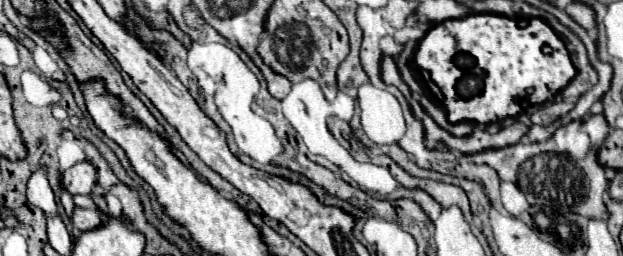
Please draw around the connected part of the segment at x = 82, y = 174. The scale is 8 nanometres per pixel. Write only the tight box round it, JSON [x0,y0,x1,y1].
[62,162,96,196]

